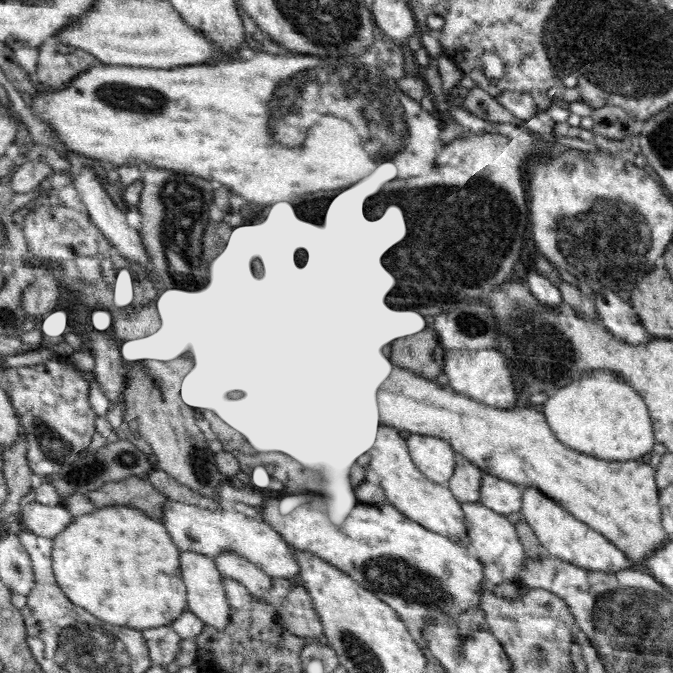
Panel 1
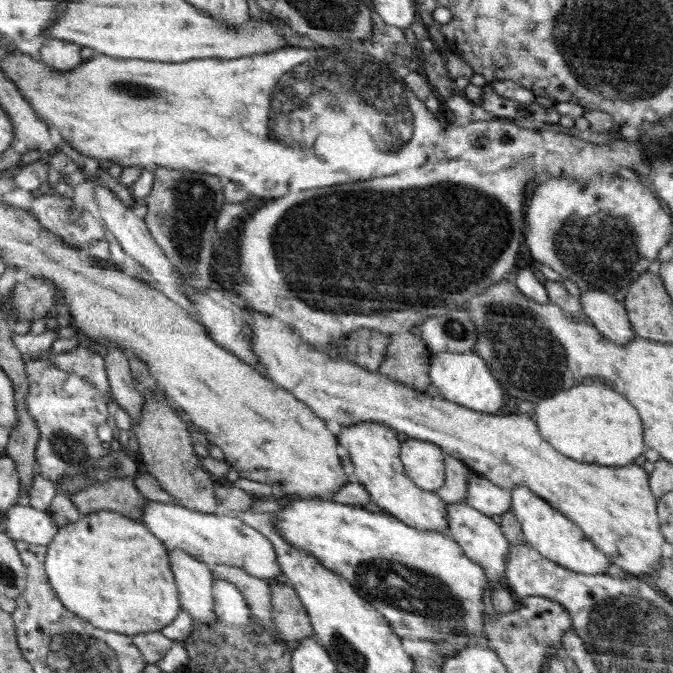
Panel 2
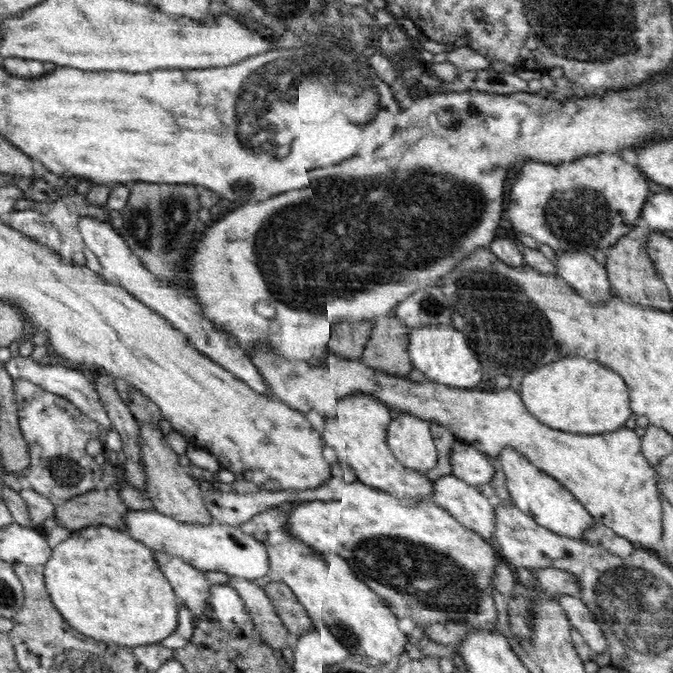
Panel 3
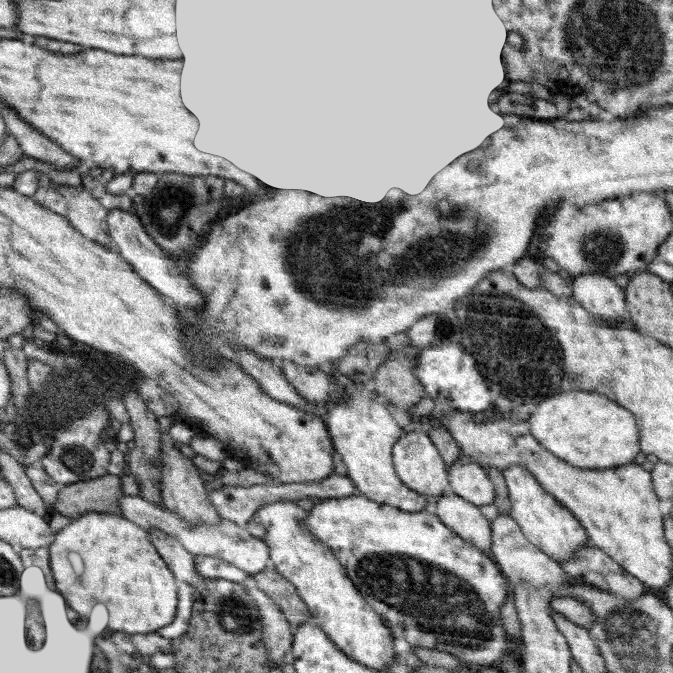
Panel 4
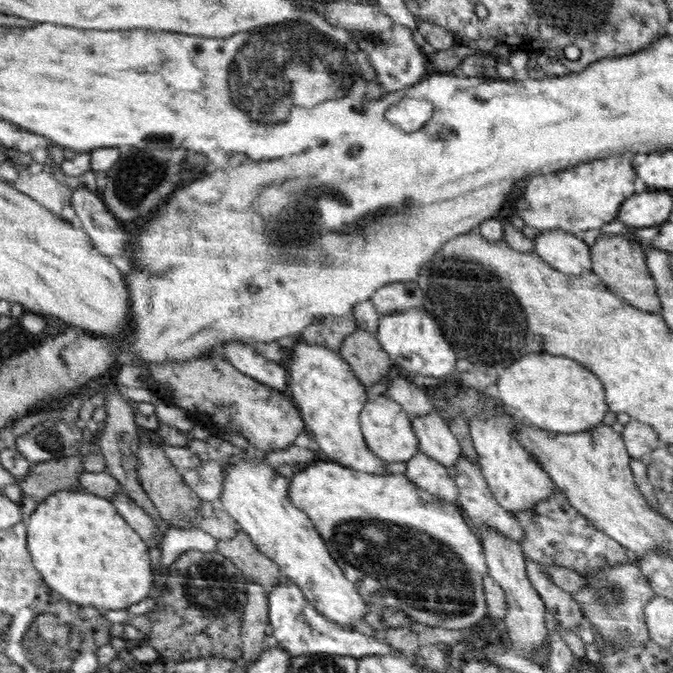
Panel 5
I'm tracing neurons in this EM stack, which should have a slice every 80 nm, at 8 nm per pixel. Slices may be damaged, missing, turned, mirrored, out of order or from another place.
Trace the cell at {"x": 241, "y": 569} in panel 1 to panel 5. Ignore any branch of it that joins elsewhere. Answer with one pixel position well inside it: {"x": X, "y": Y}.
{"x": 256, "y": 604}

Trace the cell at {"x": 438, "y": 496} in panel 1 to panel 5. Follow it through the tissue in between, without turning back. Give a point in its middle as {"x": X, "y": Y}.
{"x": 322, "y": 383}

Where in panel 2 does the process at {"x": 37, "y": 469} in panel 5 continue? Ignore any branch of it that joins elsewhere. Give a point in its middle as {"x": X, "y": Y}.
{"x": 119, "y": 495}

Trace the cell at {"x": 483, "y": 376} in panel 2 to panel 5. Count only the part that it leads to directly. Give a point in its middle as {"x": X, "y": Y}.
{"x": 414, "y": 339}

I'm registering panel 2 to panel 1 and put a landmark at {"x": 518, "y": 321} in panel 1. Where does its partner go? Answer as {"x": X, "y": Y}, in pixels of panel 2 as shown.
{"x": 510, "y": 327}

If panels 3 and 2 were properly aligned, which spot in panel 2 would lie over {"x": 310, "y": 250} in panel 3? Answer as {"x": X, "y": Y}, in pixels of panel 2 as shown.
{"x": 332, "y": 249}

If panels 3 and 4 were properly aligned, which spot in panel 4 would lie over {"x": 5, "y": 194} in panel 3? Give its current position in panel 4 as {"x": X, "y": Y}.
{"x": 31, "y": 175}

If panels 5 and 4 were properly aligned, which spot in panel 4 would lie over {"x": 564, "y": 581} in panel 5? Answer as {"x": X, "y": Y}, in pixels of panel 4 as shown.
{"x": 588, "y": 619}

